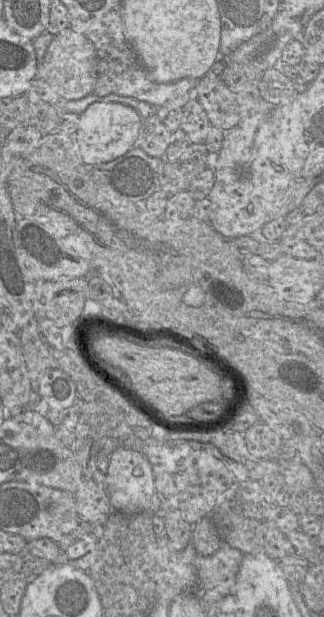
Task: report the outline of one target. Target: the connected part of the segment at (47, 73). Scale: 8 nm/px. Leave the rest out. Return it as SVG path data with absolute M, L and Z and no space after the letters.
M68 27L53 36L46 54L39 62L36 80L44 82L64 100L78 100L93 93L97 78L97 57L93 43L82 33Z

